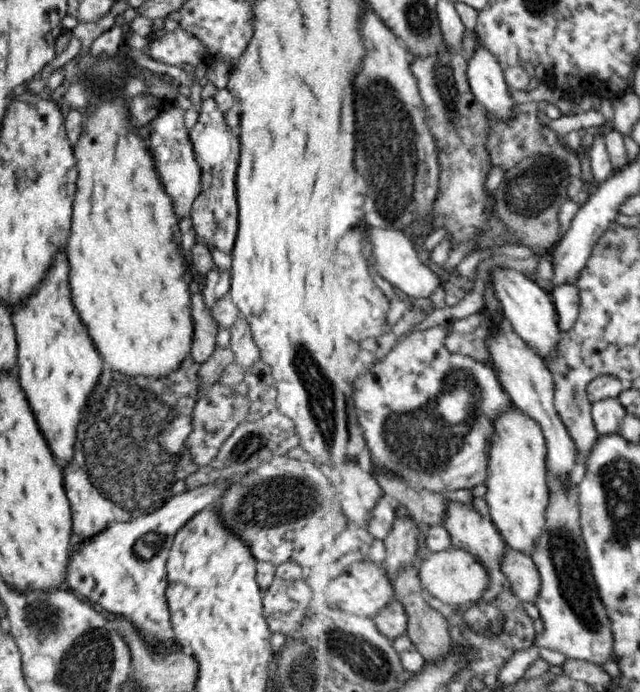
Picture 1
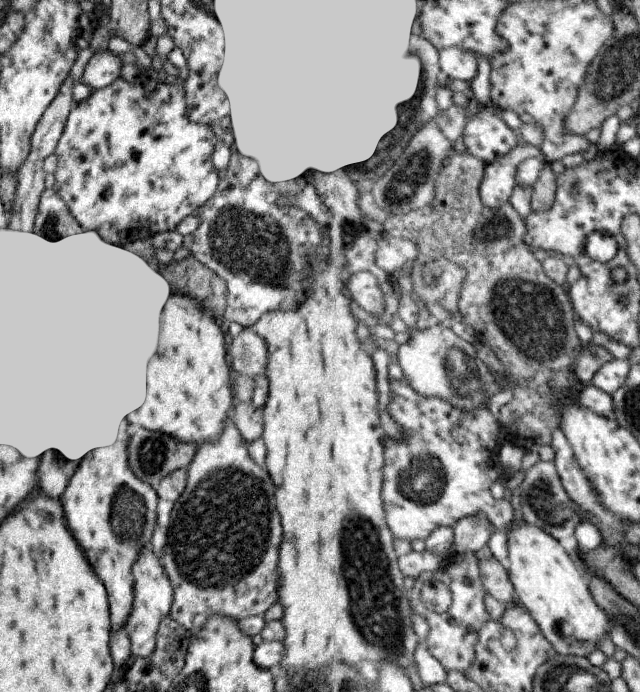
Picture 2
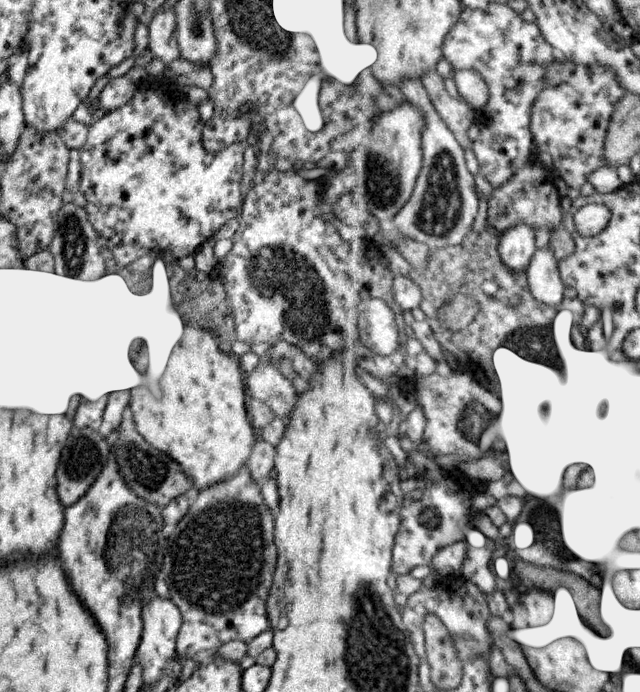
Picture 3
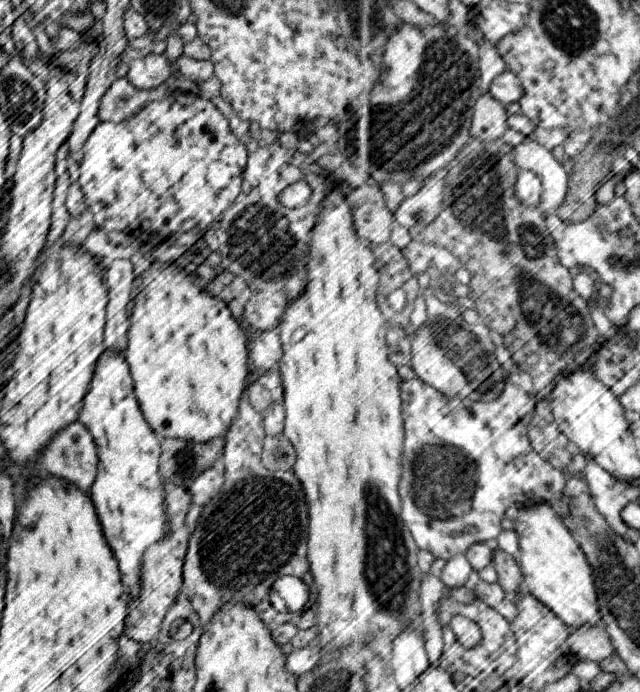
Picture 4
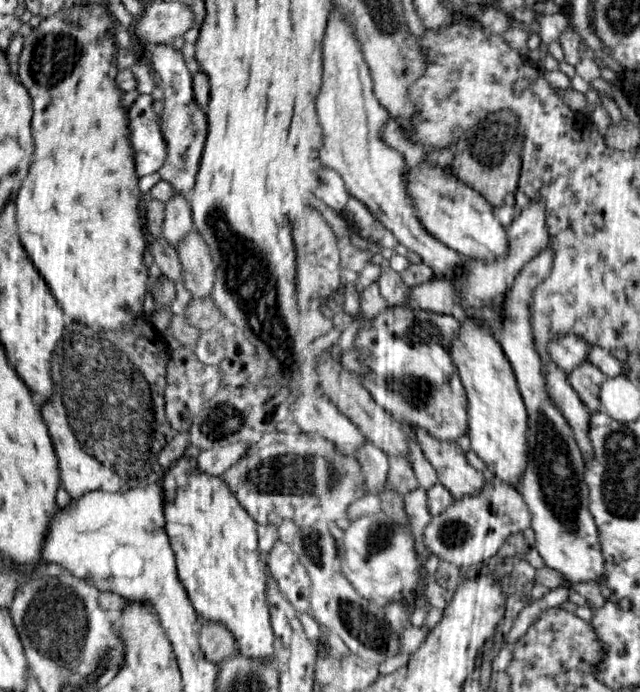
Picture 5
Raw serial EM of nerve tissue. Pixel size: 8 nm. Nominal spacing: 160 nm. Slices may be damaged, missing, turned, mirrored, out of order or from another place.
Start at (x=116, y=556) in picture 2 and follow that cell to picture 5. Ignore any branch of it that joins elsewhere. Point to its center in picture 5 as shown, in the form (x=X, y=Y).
(x=26, y=316)

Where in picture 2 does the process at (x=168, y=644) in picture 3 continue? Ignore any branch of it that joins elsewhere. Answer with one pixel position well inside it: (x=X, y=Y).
(x=152, y=596)

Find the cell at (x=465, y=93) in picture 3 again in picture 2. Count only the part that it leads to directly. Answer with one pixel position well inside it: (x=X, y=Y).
(x=458, y=64)

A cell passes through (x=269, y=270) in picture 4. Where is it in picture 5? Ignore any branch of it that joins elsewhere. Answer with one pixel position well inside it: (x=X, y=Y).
(x=183, y=125)

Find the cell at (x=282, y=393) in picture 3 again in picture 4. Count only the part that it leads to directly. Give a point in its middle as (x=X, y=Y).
(x=265, y=353)

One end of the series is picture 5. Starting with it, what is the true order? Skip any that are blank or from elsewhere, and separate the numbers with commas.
5, 1, 4, 2, 3

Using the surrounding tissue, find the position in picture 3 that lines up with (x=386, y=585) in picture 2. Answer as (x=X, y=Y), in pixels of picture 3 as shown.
(x=385, y=614)

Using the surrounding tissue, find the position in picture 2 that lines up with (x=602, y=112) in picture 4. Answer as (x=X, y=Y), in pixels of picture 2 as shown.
(x=573, y=95)

